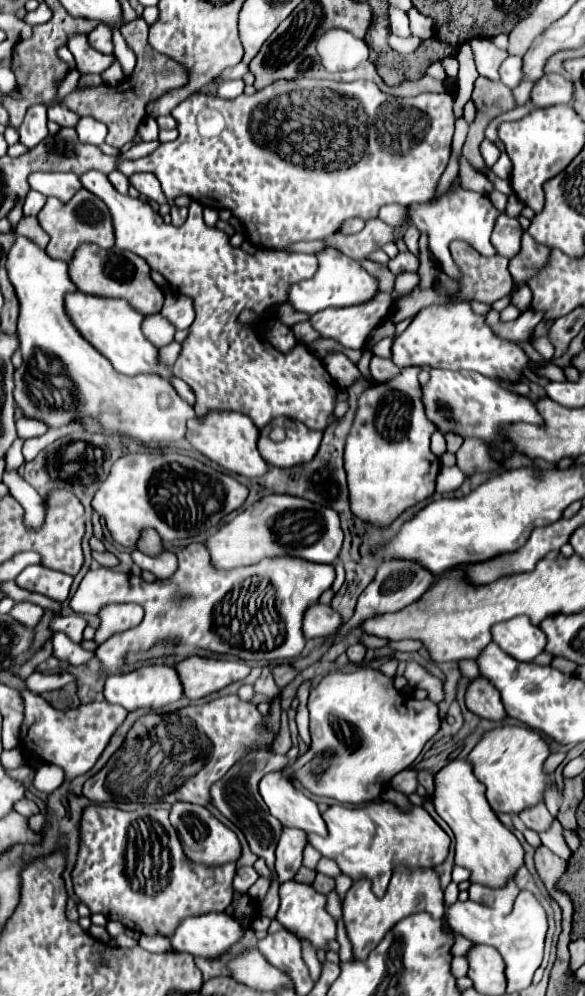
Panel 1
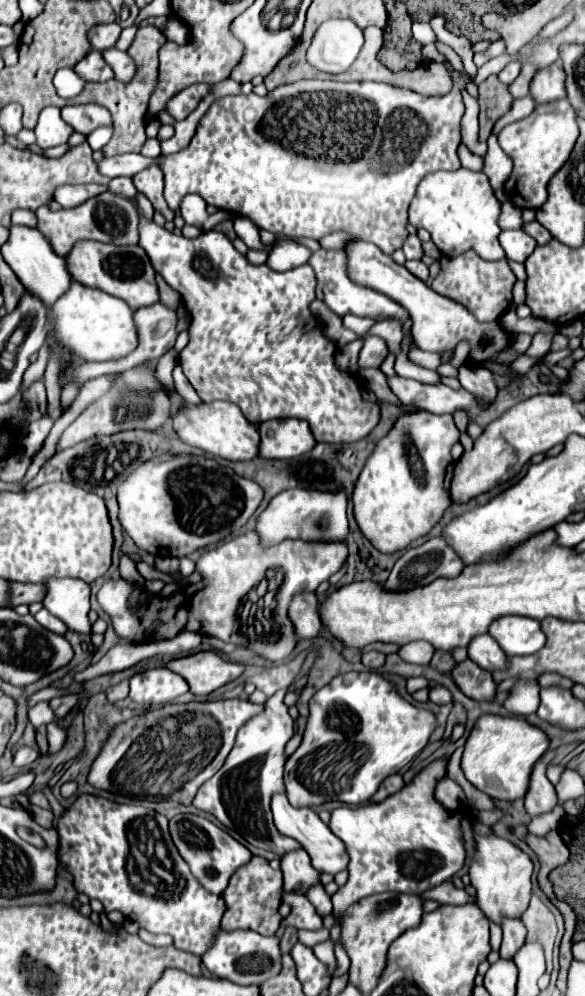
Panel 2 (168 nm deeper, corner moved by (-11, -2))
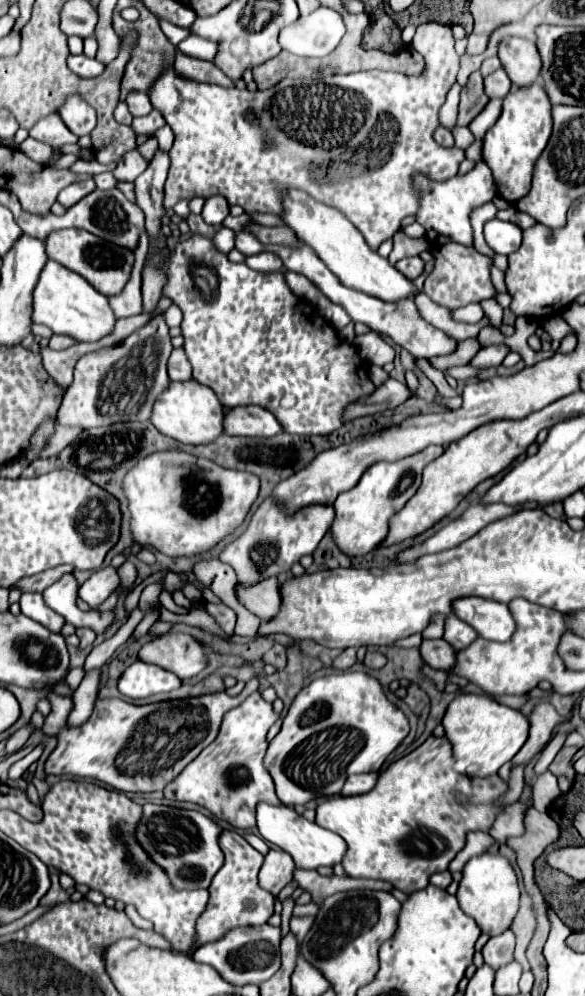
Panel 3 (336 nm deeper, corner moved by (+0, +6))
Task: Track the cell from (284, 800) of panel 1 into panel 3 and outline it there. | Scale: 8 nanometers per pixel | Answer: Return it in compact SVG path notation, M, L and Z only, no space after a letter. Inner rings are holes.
M259 804L257 806L257 828L261 836L295 860L297 868L305 870L317 870L319 866L335 866L343 860L347 844L339 834L333 834L331 830L321 828L317 822L309 822L303 816L299 816L293 808L287 806L271 806L271 804Z

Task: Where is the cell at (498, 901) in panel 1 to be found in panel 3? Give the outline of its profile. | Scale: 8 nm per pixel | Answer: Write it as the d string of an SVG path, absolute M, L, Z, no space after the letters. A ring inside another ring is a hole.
M507 930L499 936L489 938L489 942L483 946L483 960L487 966L497 970L513 960L513 948L515 948L515 936L511 930Z

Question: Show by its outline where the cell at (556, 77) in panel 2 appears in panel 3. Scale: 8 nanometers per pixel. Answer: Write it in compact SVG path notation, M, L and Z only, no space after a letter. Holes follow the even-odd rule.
M505 36L499 42L499 60L513 86L527 86L539 80L541 58L533 40Z

